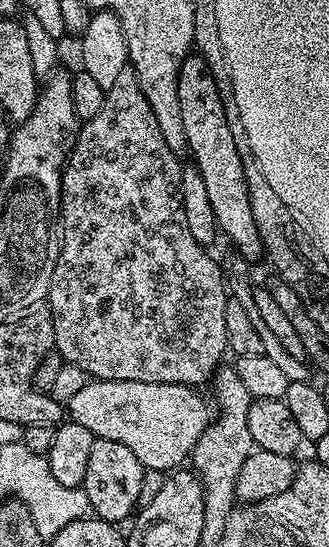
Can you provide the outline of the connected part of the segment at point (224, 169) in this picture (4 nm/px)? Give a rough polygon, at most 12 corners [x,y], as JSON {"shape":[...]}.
{"shape":[[182,60],[187,153],[219,233],[239,257],[265,257],[248,177],[216,74]]}

